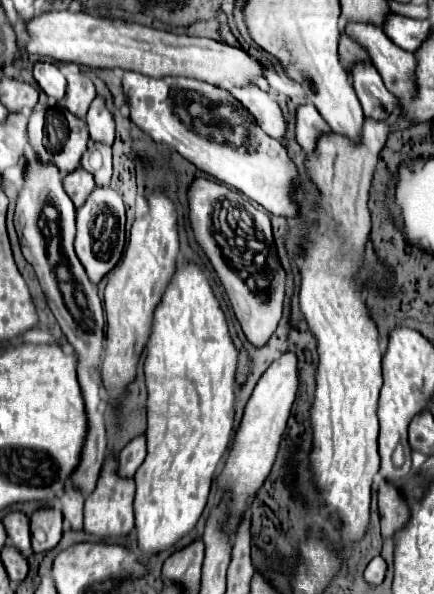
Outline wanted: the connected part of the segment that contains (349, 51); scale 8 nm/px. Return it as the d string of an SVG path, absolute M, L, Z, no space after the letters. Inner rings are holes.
M341 35L341 41L339 41L339 53L341 53L341 63L345 65L347 71L351 71L353 63L357 59L367 59L369 61L369 55L363 47L359 47L355 41L351 41L347 35Z

